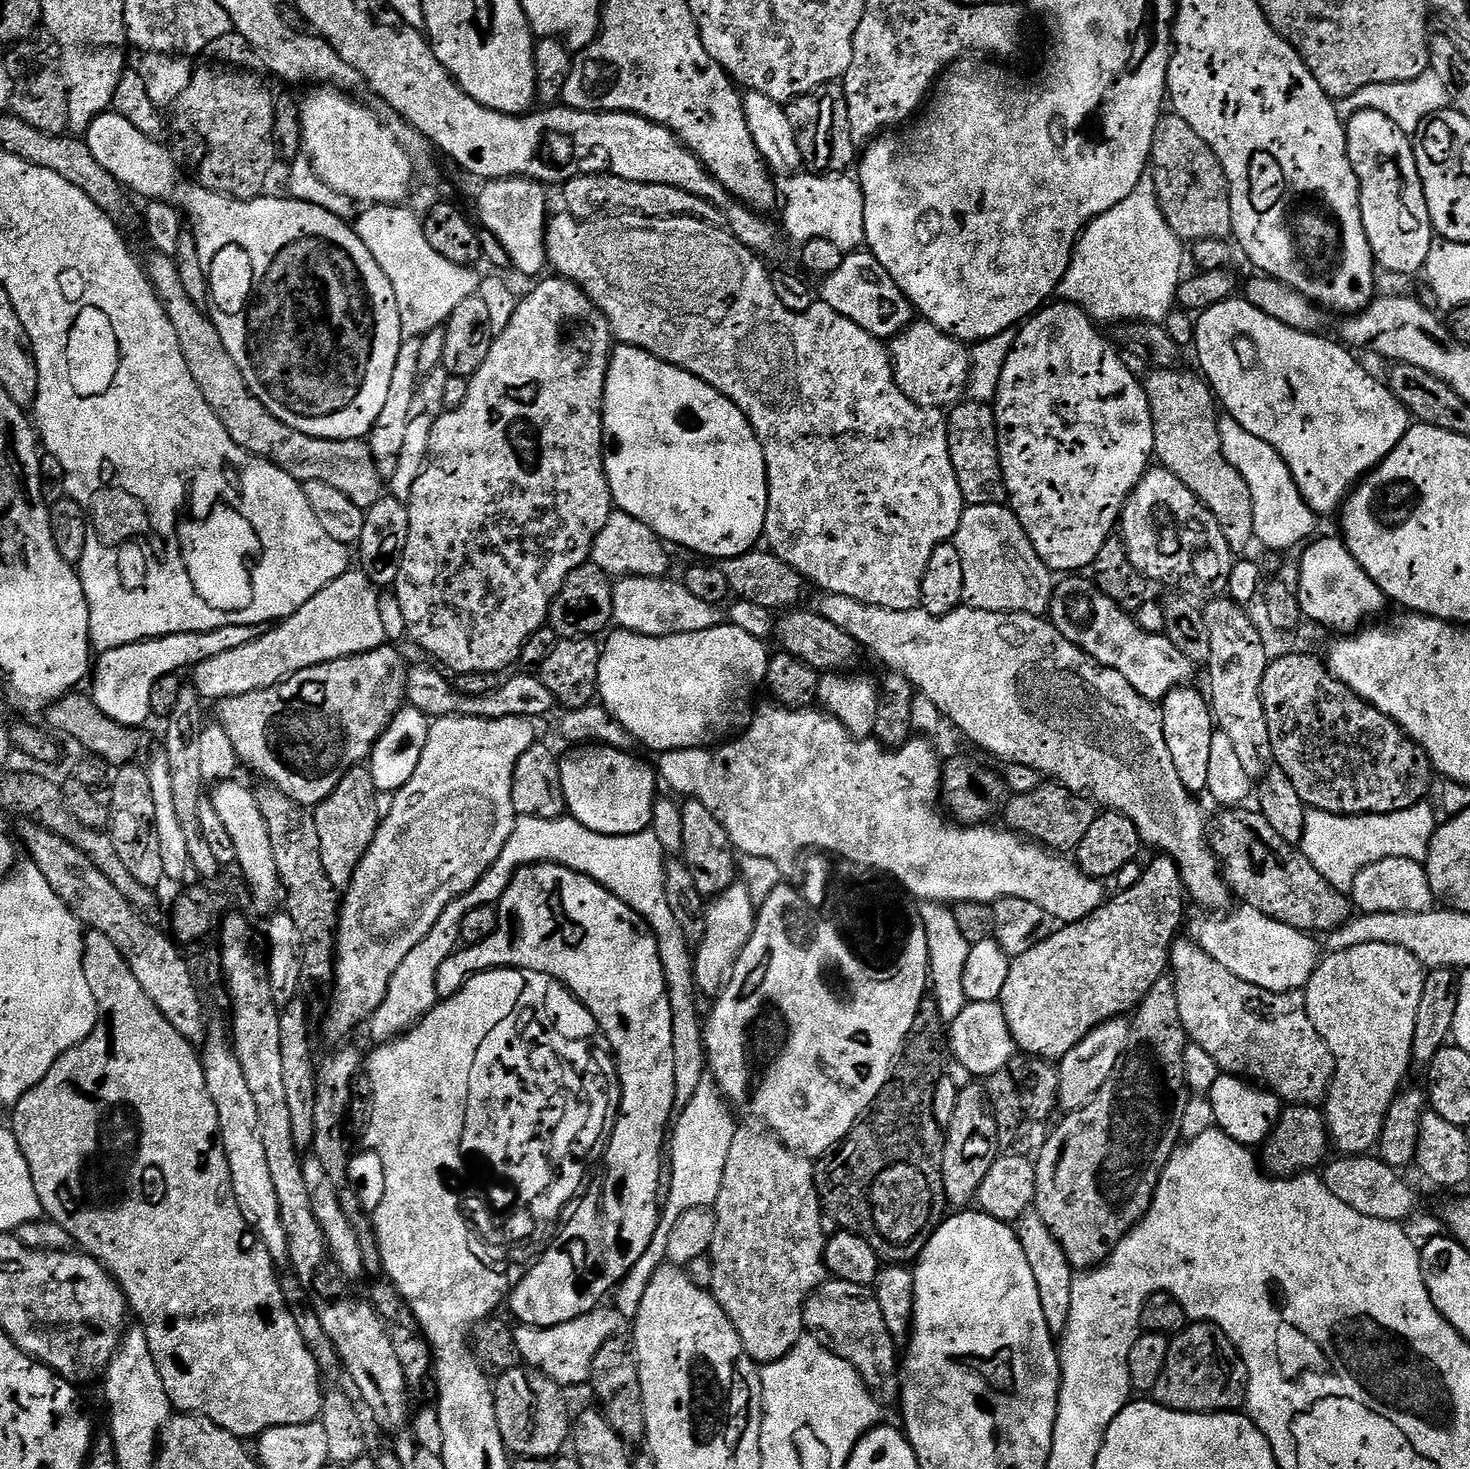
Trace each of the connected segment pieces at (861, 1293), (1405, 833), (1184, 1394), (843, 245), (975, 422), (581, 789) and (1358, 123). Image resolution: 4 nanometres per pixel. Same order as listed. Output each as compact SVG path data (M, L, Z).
M835 1278L825 1279L804 1304L804 1331L823 1348L850 1362L881 1405L897 1403L901 1377L898 1356L896 1360L898 1340L890 1334L886 1318L882 1318L882 1306L878 1306L871 1287Z
M1421 802L1406 810L1377 816L1335 816L1329 812L1309 810L1299 847L1304 856L1310 858L1314 870L1318 870L1334 890L1348 894L1361 870L1374 862L1382 862L1382 858L1427 861L1430 842L1438 827L1437 809L1433 808L1428 802Z
M1203 1322L1189 1323L1187 1328L1169 1339L1166 1366L1162 1366L1162 1374L1158 1374L1158 1382L1154 1382L1150 1396L1157 1404L1175 1412L1235 1412L1248 1403L1246 1362L1242 1362L1234 1342L1230 1342L1218 1326Z
M797 174L781 179L779 199L784 199L784 228L797 245L814 238L826 238L845 254L865 247L864 195L859 183L848 174Z
M968 398L955 405L947 413L948 445L950 446L950 462L954 462L954 474L958 478L958 490L962 490L965 505L990 506L1004 504L1006 493L1004 490L1004 475L1000 465L1000 443L996 441L996 414L991 403L983 404Z
M581 744L573 747L572 752L559 757L562 790L567 804L567 815L582 822L590 830L607 836L629 836L647 832L652 827L652 811L658 799L656 784L658 776L644 760L631 756L631 751L611 748L609 744Z
M1378 110L1354 114L1346 131L1350 166L1354 166L1354 174L1360 183L1362 226L1366 226L1372 258L1381 269L1397 272L1400 276L1412 276L1427 265L1430 242L1434 239L1413 141L1398 130L1386 114L1378 114Z

